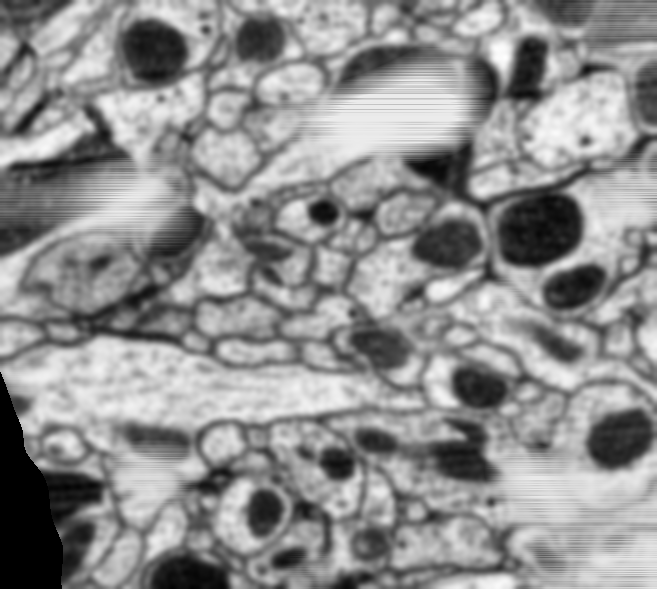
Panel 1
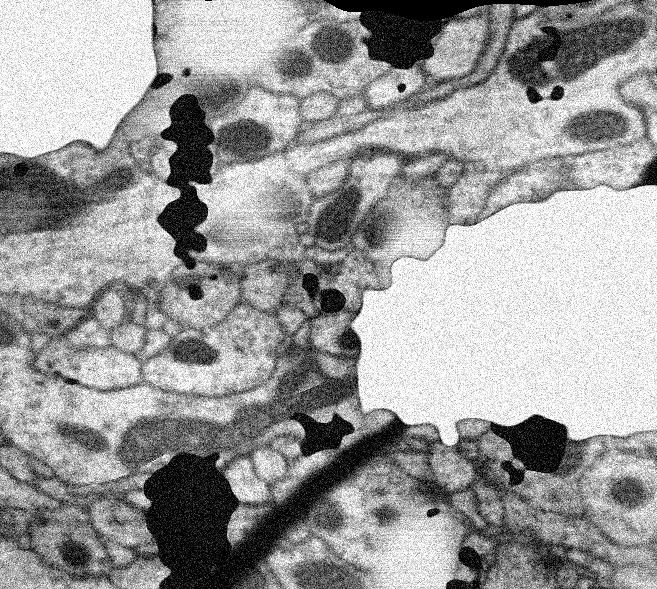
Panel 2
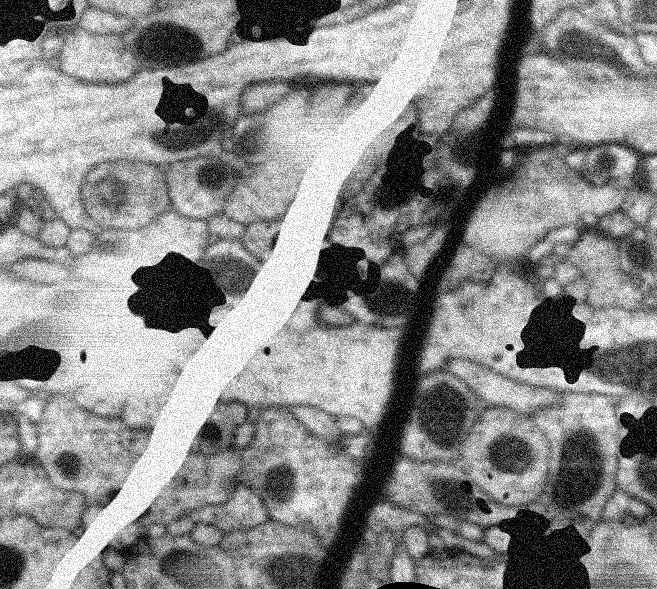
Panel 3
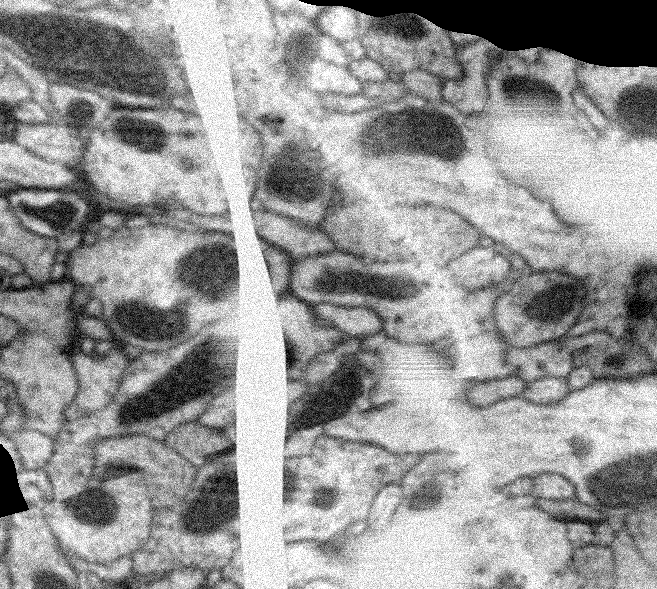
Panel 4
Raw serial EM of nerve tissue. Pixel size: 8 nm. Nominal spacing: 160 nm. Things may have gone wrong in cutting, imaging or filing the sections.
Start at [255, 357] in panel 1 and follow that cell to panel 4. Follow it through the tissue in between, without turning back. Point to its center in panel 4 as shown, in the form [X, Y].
[549, 390]

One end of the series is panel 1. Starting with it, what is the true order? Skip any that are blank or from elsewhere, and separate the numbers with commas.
1, 4, 3, 2

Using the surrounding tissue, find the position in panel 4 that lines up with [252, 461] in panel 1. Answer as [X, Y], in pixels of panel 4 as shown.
[533, 507]

